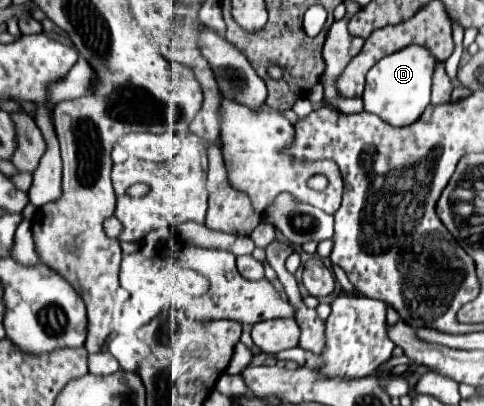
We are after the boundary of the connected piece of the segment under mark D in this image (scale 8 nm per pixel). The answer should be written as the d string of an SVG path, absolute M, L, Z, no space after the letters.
M410 44L386 58L382 58L370 72L364 90L364 110L378 114L384 122L392 126L408 126L412 124L424 108L430 104L432 92L432 76L438 66L438 58L420 44Z

